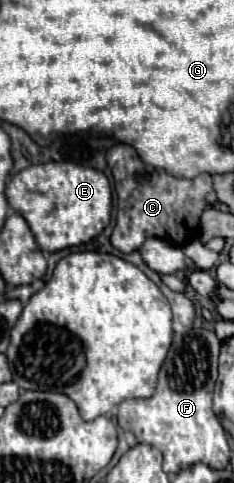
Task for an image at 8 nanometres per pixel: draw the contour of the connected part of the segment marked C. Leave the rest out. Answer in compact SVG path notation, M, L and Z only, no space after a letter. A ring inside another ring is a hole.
M114 144L106 152L106 162L114 176L114 186L118 192L118 200L122 200L124 208L116 216L116 226L112 232L112 244L120 252L134 252L142 246L142 242L150 236L158 236L170 240L178 246L198 238L198 220L200 214L208 208L206 194L212 190L210 174L200 174L194 180L174 178L166 170L158 170L146 162L142 162L136 150L128 144Z

